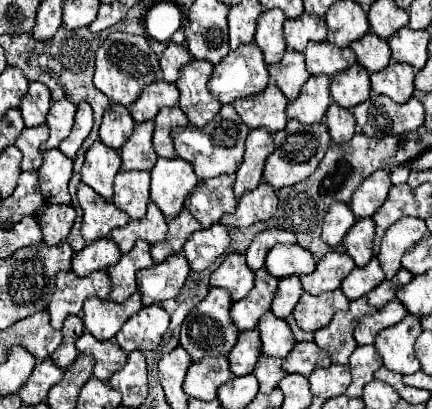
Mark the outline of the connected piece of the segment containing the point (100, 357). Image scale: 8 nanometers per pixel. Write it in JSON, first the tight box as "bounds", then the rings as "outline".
{"bounds":[75,332,127,382],"outline":[[[83,332],[77,338],[75,346],[79,352],[91,354],[95,358],[93,376],[103,382],[107,382],[121,368],[121,364],[125,364],[125,360],[127,360],[127,352],[121,350],[121,346],[115,340],[99,342],[89,332]]]}

